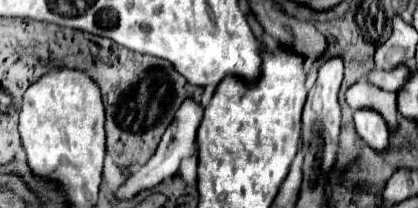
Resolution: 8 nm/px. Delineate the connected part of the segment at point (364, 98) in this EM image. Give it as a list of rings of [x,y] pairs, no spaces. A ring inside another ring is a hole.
[[[365,81],[353,83],[347,91],[345,91],[345,101],[347,105],[355,111],[355,109],[379,109],[383,117],[387,117],[389,129],[393,129],[397,125],[397,105],[395,105],[395,93],[383,91],[375,85],[369,85]]]

